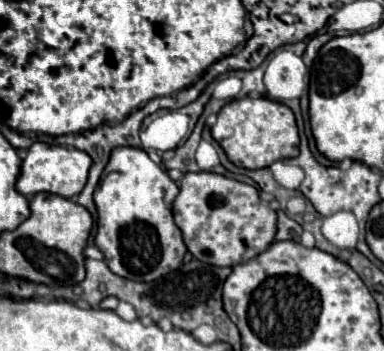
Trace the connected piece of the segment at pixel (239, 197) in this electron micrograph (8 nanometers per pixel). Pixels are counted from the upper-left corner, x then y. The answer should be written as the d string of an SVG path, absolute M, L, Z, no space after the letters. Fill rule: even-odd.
M210 171L184 175L172 213L188 251L202 263L216 267L234 267L254 259L276 235L276 211L260 197L256 187Z

